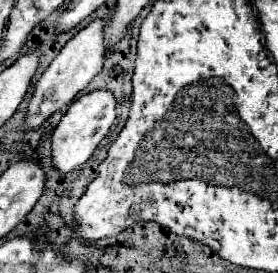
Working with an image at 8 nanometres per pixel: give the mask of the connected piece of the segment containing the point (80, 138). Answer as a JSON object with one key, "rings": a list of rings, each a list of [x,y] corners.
{"rings":[[[95,90],[91,94],[79,96],[63,114],[61,122],[55,126],[51,134],[51,166],[63,174],[79,168],[83,162],[91,158],[99,142],[109,132],[115,120],[115,98],[107,90]]]}

